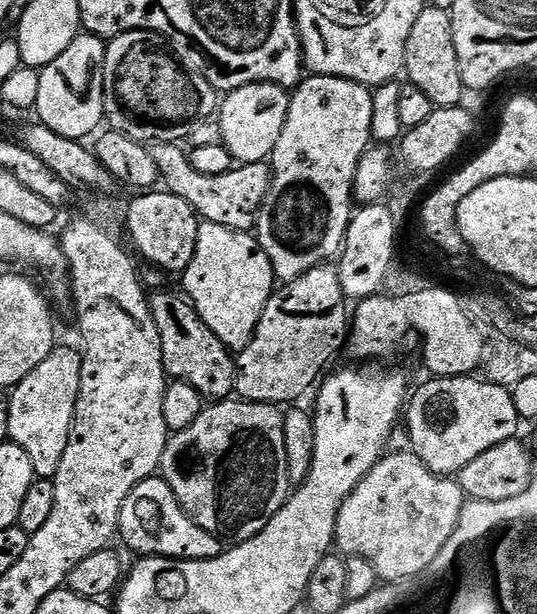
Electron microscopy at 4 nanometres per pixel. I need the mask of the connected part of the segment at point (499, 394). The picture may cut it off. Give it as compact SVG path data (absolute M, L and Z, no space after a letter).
M434 377L429 380L431 383L424 384L415 395L413 392L409 396L408 406L404 411L404 427L406 423L406 431L410 434L409 446L414 454L420 457L420 461L424 461L426 468L435 475L457 476L470 461L492 449L493 446L500 445L501 442L515 438L519 434L517 431L520 416L514 404L513 394L505 387L492 385L481 378L478 378L479 380L476 378L478 377L454 379Z

